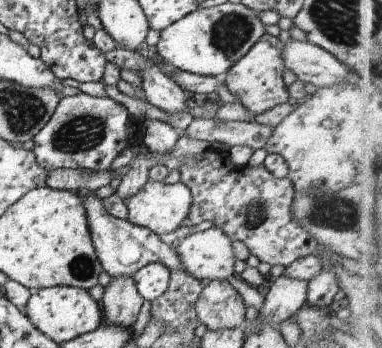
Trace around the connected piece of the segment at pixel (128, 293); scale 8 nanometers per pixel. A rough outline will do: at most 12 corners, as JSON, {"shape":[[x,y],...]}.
{"shape":[[133,276],[111,278],[104,323],[132,329],[144,304]]}

